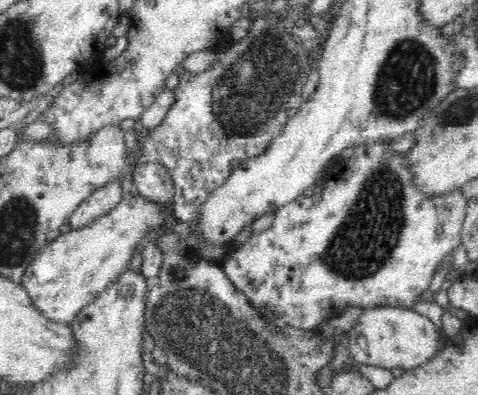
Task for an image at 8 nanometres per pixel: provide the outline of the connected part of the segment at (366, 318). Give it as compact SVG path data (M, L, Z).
M388 305L366 307L347 334L350 357L359 364L378 365L390 370L412 370L440 353L443 347L438 330L430 319L413 309Z

